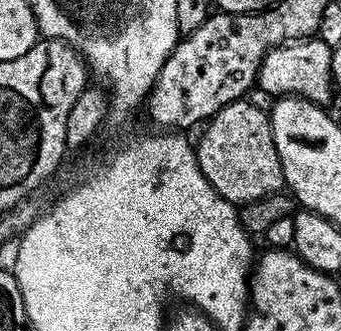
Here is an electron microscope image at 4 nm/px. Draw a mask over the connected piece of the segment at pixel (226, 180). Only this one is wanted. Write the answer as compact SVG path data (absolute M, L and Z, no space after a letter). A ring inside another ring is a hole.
M247 101L229 103L221 107L201 131L202 136L196 139L198 164L220 197L235 205L245 205L283 190L286 178L267 112Z

